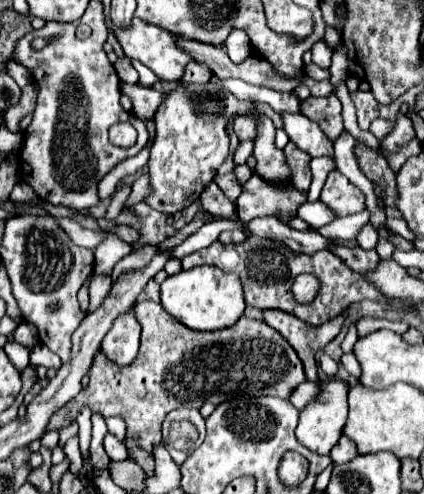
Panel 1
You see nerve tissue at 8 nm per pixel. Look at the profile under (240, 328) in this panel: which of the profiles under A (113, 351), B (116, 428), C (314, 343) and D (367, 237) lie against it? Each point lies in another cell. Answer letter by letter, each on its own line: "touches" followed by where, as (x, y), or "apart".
A: touches (138, 345)
B: touches (124, 422)
C: touches (289, 345)
D: apart

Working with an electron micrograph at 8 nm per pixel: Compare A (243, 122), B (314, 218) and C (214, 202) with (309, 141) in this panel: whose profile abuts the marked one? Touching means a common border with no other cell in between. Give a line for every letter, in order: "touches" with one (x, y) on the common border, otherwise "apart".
A: apart
B: apart
C: apart

